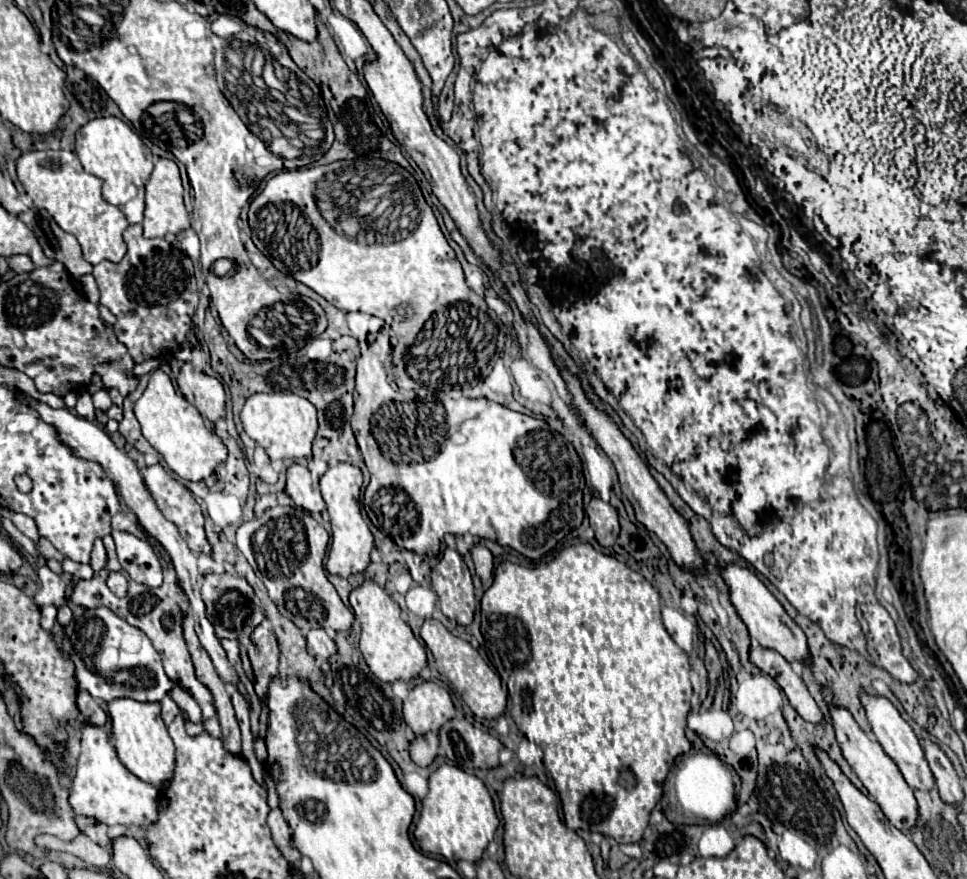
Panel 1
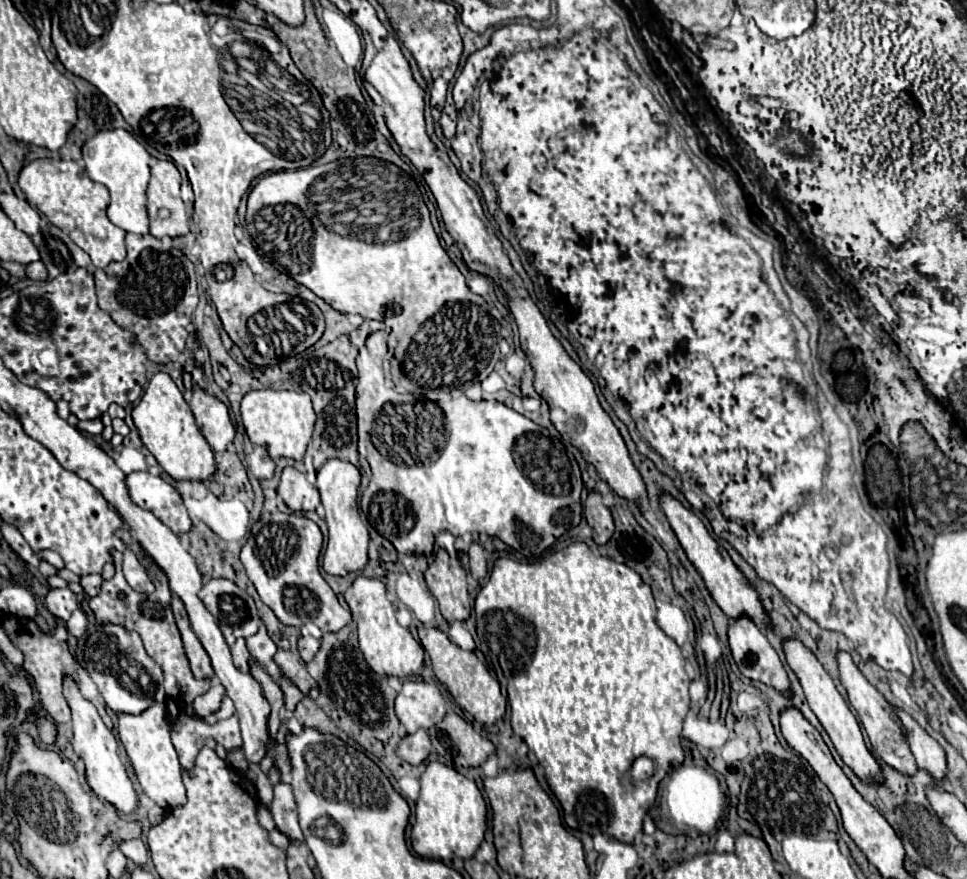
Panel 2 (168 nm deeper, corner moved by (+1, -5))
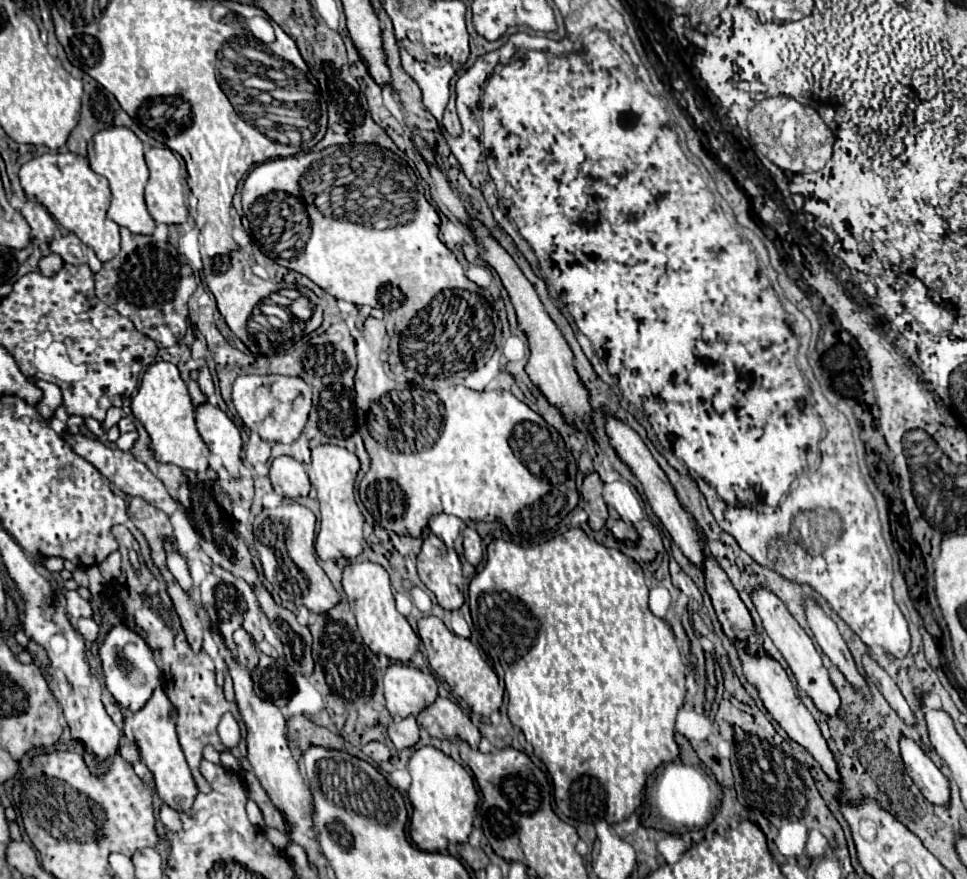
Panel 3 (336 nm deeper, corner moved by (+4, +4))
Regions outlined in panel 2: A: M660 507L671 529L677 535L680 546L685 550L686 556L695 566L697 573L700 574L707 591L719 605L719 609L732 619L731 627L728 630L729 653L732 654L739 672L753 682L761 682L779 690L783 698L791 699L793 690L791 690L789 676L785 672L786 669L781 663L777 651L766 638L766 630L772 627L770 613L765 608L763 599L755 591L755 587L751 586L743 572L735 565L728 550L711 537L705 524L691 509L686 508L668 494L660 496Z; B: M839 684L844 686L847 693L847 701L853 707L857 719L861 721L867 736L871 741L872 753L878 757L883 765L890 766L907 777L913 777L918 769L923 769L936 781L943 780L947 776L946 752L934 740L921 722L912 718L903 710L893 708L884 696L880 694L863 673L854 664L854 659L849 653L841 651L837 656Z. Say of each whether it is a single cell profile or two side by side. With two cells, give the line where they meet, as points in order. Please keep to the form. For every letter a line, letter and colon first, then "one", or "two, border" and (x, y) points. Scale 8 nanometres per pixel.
A: two, border (732, 621), (746, 616), (765, 633)
B: two, border (896, 709), (896, 715), (906, 732), (908, 746), (918, 768)

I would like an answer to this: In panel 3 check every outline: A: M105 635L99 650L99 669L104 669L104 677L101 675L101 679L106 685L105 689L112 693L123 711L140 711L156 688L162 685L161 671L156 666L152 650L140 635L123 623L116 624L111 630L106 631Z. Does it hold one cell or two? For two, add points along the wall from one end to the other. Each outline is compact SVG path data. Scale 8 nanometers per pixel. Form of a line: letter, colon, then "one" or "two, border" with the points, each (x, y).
A: one

